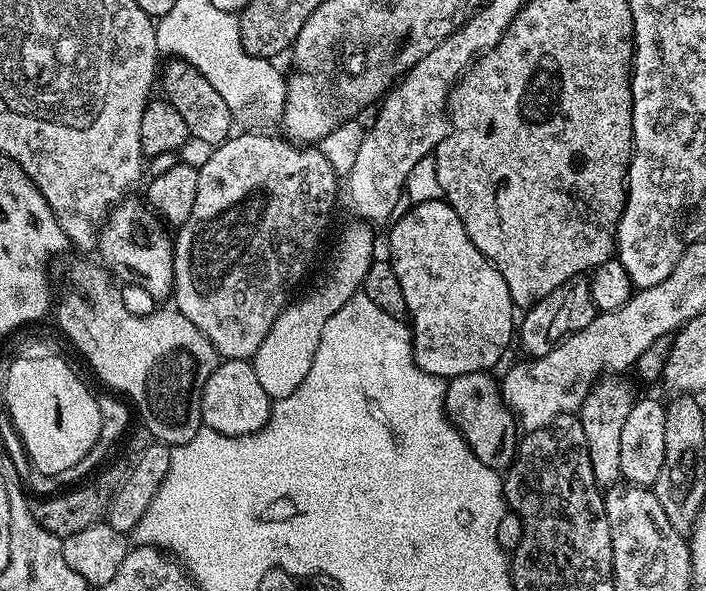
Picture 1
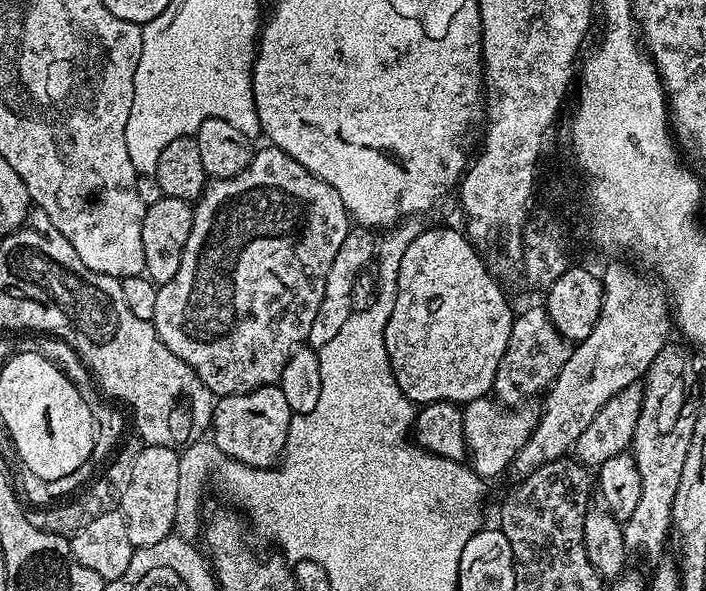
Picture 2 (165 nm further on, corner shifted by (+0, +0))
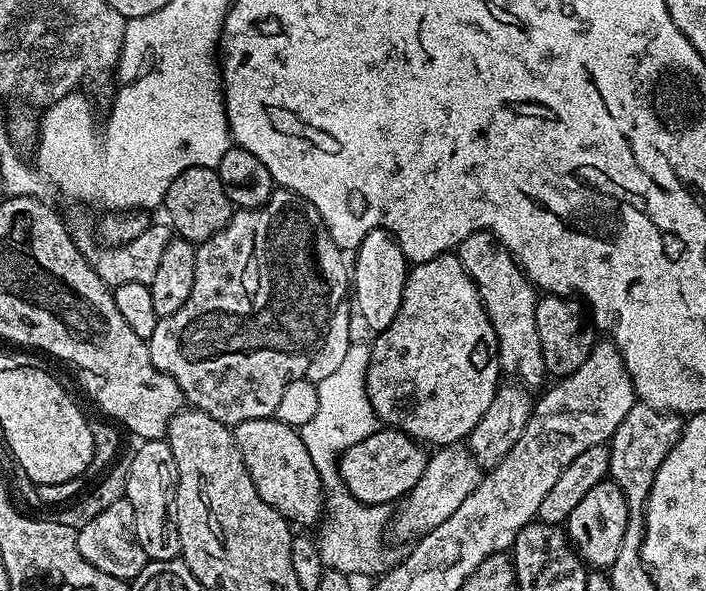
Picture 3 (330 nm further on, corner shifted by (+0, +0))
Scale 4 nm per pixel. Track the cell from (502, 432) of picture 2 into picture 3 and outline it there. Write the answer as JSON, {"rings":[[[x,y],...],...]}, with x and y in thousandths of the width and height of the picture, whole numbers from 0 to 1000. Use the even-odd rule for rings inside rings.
{"rings":[[[656,750],[619,756],[608,770],[598,809],[592,809],[582,832],[565,848],[567,861],[559,861],[552,882],[554,905],[584,917],[615,897],[615,890],[626,890],[626,883],[632,883],[632,876],[637,876],[637,870],[643,870],[643,863],[649,863],[649,856],[660,849],[660,843],[666,843],[669,831],[680,821],[681,810],[680,785]]]}

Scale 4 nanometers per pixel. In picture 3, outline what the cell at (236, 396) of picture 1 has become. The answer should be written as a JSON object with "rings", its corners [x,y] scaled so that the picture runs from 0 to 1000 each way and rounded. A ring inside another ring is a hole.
{"rings":[[[384,704],[354,707],[354,714],[333,719],[334,753],[343,768],[343,782],[371,843],[409,888],[442,887],[455,878],[460,865],[458,819],[450,795],[439,778],[424,729]]]}

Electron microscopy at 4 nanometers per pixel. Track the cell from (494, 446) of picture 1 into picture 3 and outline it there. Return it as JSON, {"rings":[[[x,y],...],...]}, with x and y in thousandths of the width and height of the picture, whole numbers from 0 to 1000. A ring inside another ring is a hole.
{"rings":[[[548,721],[531,728],[516,746],[496,755],[480,775],[484,816],[496,836],[516,853],[554,854],[582,832],[606,787],[608,766],[592,745]]]}

